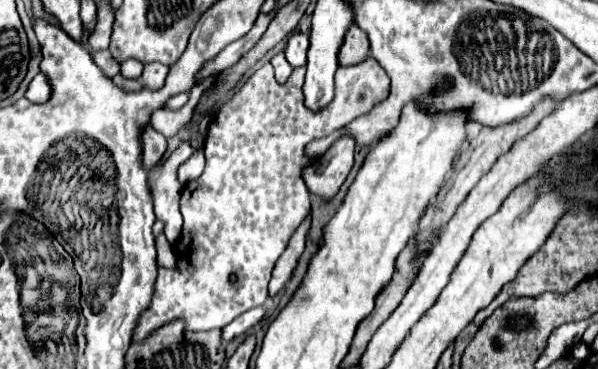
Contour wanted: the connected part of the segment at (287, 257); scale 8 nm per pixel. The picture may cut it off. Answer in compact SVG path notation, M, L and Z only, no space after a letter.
M310 217L304 219L304 223L296 229L296 233L292 235L290 239L290 245L288 249L282 253L282 257L278 259L276 267L274 267L274 273L272 273L272 281L270 281L270 287L268 287L268 293L270 297L274 297L282 287L284 283L292 277L292 271L304 251L304 239L306 239L306 233L308 233L308 227L310 227Z

